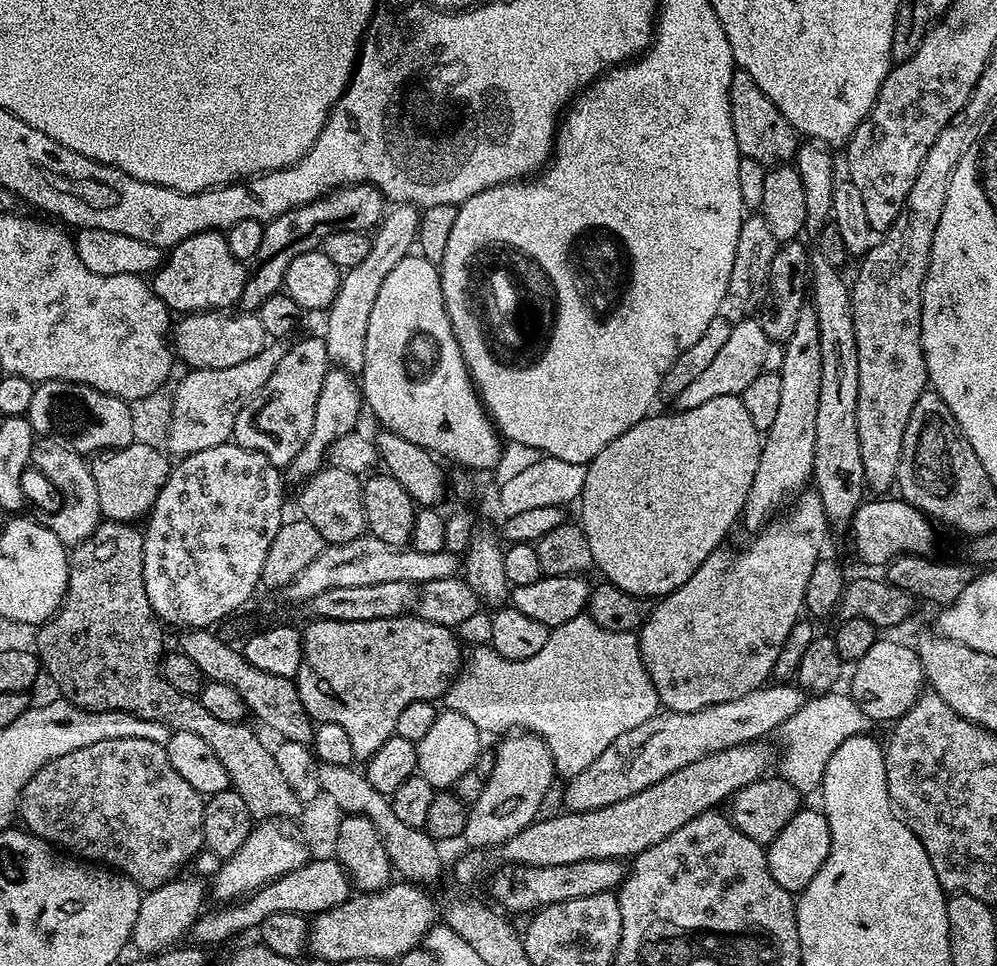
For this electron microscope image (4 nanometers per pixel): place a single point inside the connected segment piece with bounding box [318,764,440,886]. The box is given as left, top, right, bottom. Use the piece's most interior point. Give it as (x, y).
(413, 852)

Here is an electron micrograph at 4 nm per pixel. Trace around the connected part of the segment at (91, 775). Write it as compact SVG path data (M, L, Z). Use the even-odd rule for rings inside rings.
M122 738L110 739L100 742L94 746L80 747L78 750L67 752L61 758L52 759L42 766L26 782L26 786L20 791L20 803L18 805L18 816L22 821L23 827L32 832L38 838L42 838L53 846L59 846L65 853L77 858L83 858L89 862L95 862L101 866L107 866L125 876L130 877L134 883L140 885L141 889L147 890L162 886L167 880L173 879L176 872L184 863L190 861L199 851L204 848L204 835L202 834L202 818L204 817L204 801L200 792L194 790L188 782L179 777L178 772L170 763L170 758L165 752L164 745L151 742L149 739Z

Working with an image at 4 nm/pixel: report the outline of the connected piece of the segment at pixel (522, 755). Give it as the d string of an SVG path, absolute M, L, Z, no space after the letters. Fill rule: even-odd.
M508 734L503 737L500 749L495 749L496 761L494 770L490 776L485 779L484 789L478 798L468 809L466 818L466 830L464 831L463 843L469 844L472 850L492 850L499 849L500 845L505 844L514 834L526 830L533 820L541 815L540 807L544 804L544 799L548 796L548 791L552 788L552 779L557 779L558 773L556 764L552 761L550 750L546 742L538 735L531 734Z

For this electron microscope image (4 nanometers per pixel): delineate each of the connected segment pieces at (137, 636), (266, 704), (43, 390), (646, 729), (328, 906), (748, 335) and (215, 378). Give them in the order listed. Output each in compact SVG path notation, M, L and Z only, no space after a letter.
M104 520L94 530L94 534L90 538L86 538L81 544L75 545L71 549L68 558L68 593L64 595L64 603L61 604L58 611L52 615L45 624L39 625L35 629L35 645L34 651L38 657L41 667L48 672L53 682L60 688L59 692L69 703L84 709L87 712L106 713L106 712L124 712L144 721L158 722L160 725L166 725L171 731L187 730L192 734L197 734L200 738L205 739L210 745L210 750L214 751L222 766L226 768L229 783L239 797L246 804L246 808L250 810L250 814L255 821L268 819L283 820L282 818L299 819L303 810L303 801L297 798L294 790L286 783L286 778L279 771L278 762L275 753L260 740L259 736L243 721L238 723L223 722L215 718L209 713L206 707L202 706L197 697L184 695L176 690L160 673L160 662L166 651L164 645L164 632L161 621L157 620L152 614L152 607L146 598L146 582L144 581L144 534L143 531L135 523L123 524L117 520Z
M190 628L181 631L179 633L179 651L184 652L186 658L194 661L194 666L198 666L198 670L204 676L205 681L226 682L226 686L234 686L234 690L238 690L238 694L242 694L242 702L246 702L249 713L253 717L256 715L270 731L277 732L277 737L308 744L312 739L314 721L302 706L302 698L296 689L295 679L287 680L278 674L266 674L266 670L258 670L258 666L250 666L250 662L244 657L243 651L239 647L231 648L226 641L219 640L214 633L215 631L206 628Z
M45 380L36 384L34 398L30 401L27 420L33 433L48 434L53 431L52 416L60 416L63 412L76 415L76 425L70 443L81 454L99 454L114 448L125 448L134 443L132 405L127 400L114 394L106 394L102 390L94 390L85 384L75 384L65 380Z
M772 682L763 688L755 688L750 694L742 694L742 698L734 698L730 702L718 702L714 706L706 706L693 712L661 711L651 716L642 726L634 726L634 730L626 730L626 734L618 734L582 774L571 777L564 788L563 807L569 812L585 812L598 810L602 806L610 806L622 798L630 798L630 794L638 794L638 790L646 790L646 786L654 786L654 782L662 782L674 770L682 770L682 766L690 766L690 762L698 762L711 752L733 748L739 744L750 744L770 737L788 718L793 717L804 704L805 693L792 682Z
M309 859L303 868L290 870L281 877L274 878L268 884L244 896L239 902L228 902L220 906L217 912L205 911L196 917L196 923L190 929L195 943L200 946L220 944L231 936L240 936L243 932L259 929L270 914L294 914L311 918L317 912L329 912L334 906L346 902L354 889L348 879L347 870L339 860Z
M759 319L736 320L730 330L730 338L722 350L718 350L714 362L710 362L710 367L703 372L695 382L690 382L682 394L674 398L674 404L681 412L690 410L694 406L702 406L710 402L710 398L722 398L723 396L739 396L766 370L766 354L770 347L768 336L762 330Z
M272 342L254 358L238 362L238 366L185 371L185 376L176 384L176 392L171 393L172 417L169 418L166 437L167 451L173 457L183 458L198 450L210 450L210 446L229 443L242 406L246 406L246 402L262 390L266 378L270 378L278 362L282 362L285 351L283 343Z

